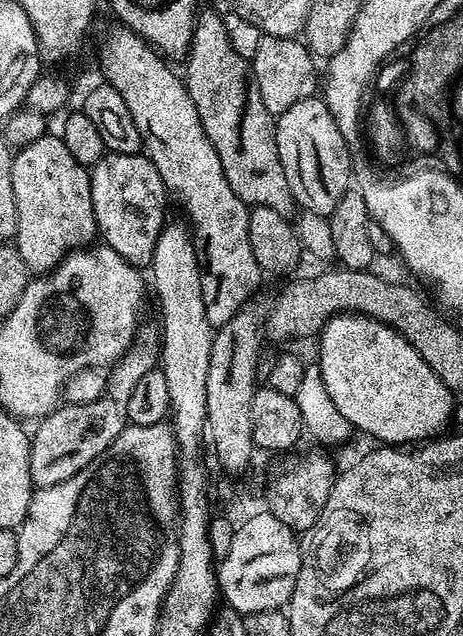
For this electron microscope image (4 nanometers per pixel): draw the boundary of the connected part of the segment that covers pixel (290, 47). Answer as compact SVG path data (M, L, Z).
M267 36L260 38L252 61L254 81L260 90L264 106L275 118L282 116L288 106L304 102L304 98L315 95L320 88L320 72L314 69L315 57L301 39L292 36Z

